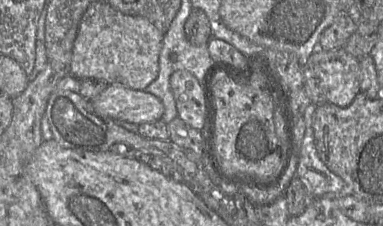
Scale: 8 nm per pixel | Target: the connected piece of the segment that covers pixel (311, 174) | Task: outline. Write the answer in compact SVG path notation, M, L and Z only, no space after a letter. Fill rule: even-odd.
M310 103L304 113L306 129L296 167L296 177L300 179L314 198L337 197L345 193L345 183L327 168L317 154L311 124L311 110L313 107L314 105Z

